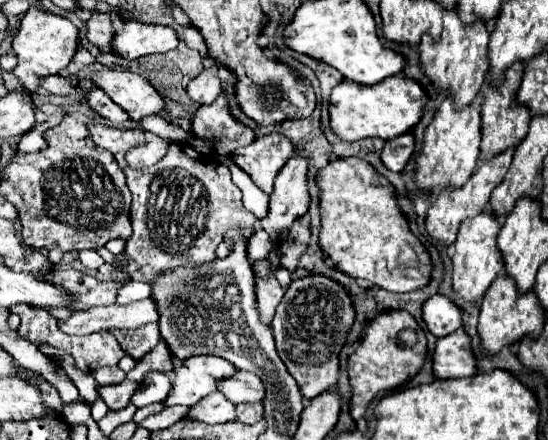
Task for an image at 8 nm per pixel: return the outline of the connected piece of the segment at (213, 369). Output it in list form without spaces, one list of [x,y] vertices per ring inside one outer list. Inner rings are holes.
[[[194,356],[186,358],[182,366],[174,368],[174,372],[176,378],[166,398],[166,406],[194,406],[194,402],[200,402],[206,394],[214,394],[218,390],[218,382],[230,374],[236,374],[238,368],[218,356]]]

